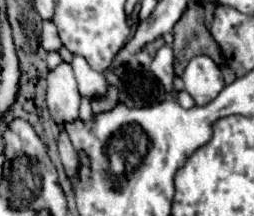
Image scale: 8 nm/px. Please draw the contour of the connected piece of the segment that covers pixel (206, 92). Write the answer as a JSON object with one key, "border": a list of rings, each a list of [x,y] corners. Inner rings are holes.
{"border":[[[195,55],[183,73],[185,91],[195,99],[197,105],[207,105],[225,87],[223,77],[215,61],[207,55]]]}

